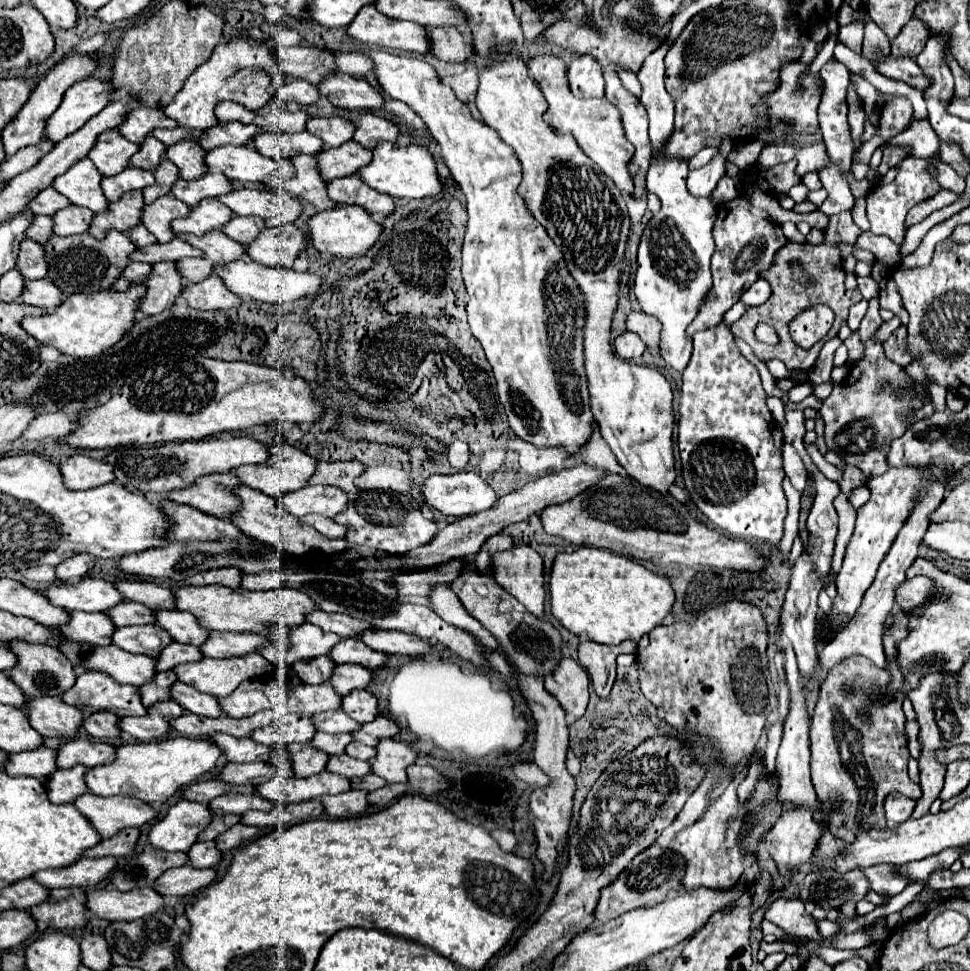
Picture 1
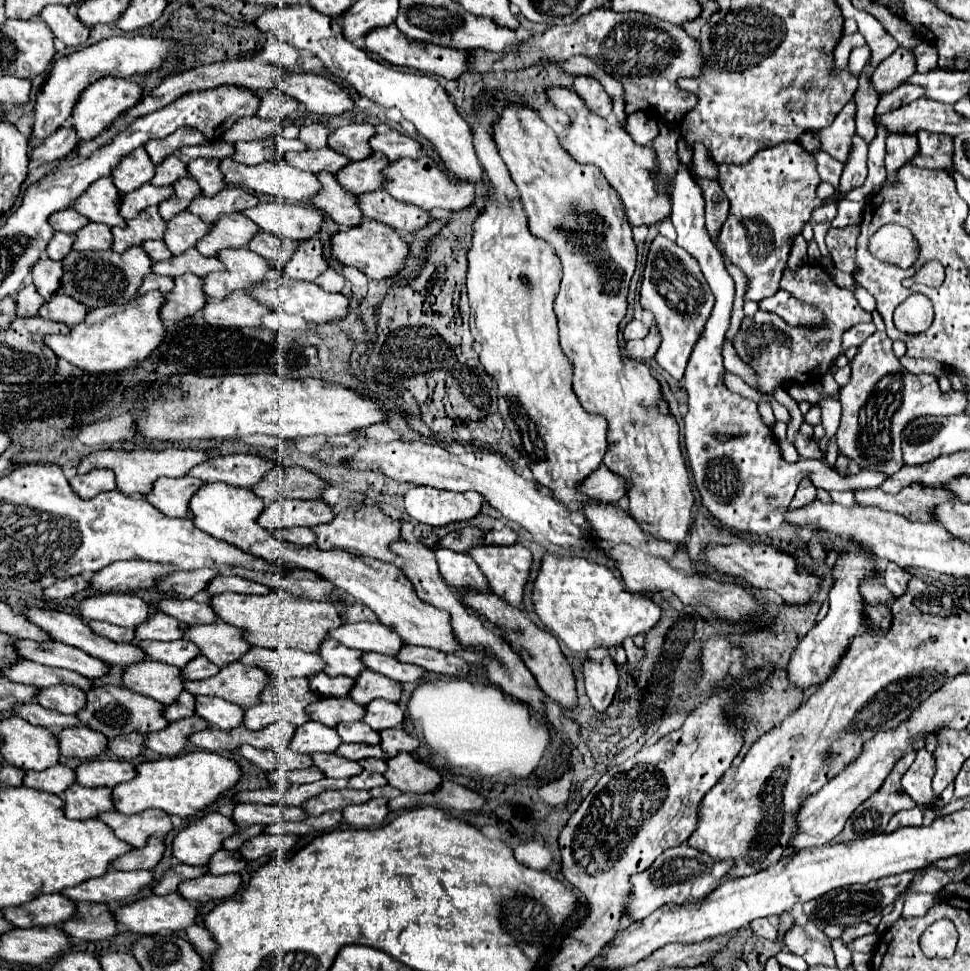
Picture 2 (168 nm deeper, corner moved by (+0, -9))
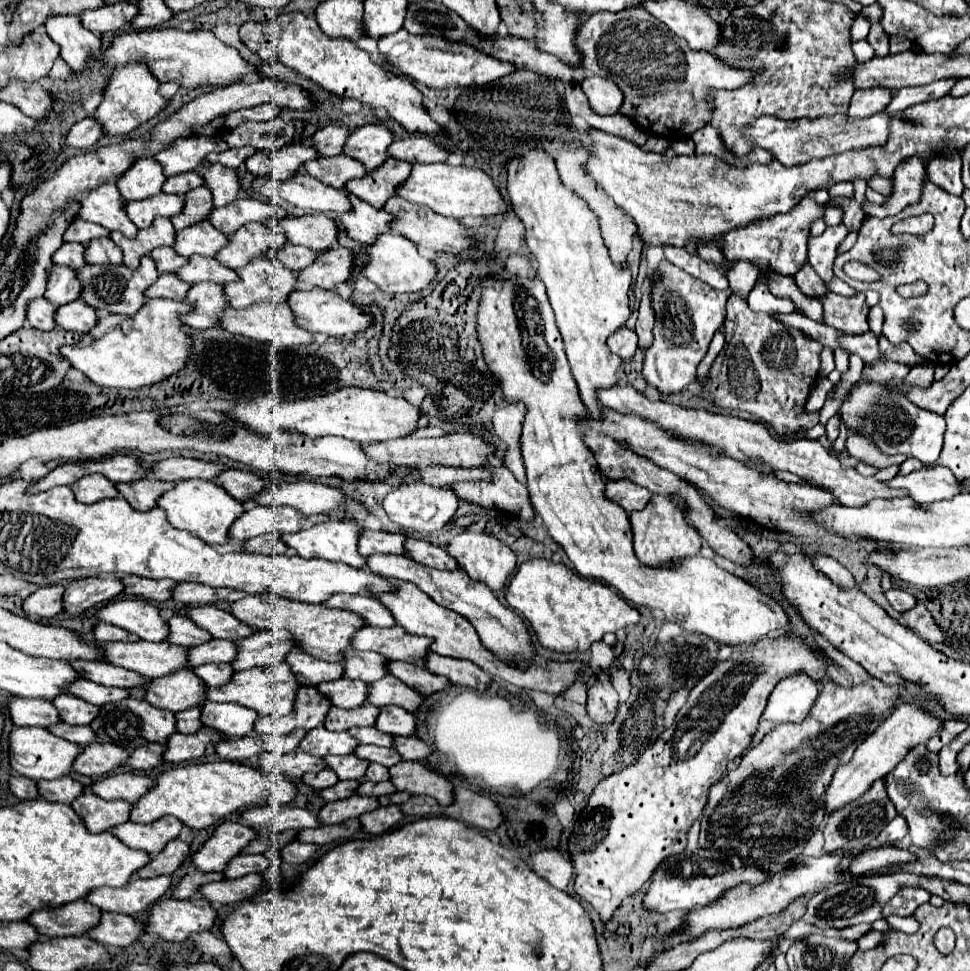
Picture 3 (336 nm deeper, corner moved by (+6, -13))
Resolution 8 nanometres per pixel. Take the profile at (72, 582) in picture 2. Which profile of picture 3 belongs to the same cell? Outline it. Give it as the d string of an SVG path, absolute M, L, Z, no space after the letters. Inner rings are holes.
M63 584L39 588L23 602L23 610L31 618L51 618L63 608L63 590L65 590Z

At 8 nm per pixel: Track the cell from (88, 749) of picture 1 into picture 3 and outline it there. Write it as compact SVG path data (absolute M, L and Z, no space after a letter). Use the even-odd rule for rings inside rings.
M121 772L121 774L109 774L105 778L99 778L91 784L91 792L105 800L127 800L135 802L141 798L149 788L153 786L153 780L141 774Z

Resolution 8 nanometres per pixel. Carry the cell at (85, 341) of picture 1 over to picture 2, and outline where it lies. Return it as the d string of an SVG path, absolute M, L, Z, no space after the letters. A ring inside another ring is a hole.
M147 292L145 296L137 296L133 302L125 306L103 306L95 308L87 314L85 322L75 326L67 336L49 336L45 344L67 362L75 364L77 368L99 374L99 372L121 372L139 362L147 360L153 350L165 340L165 324L159 316L159 310L165 302L161 292Z

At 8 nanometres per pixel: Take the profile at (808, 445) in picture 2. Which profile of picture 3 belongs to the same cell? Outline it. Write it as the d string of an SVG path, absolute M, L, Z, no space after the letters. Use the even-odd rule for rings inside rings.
M613 386L609 390L599 390L599 404L611 410L619 410L621 414L639 414L639 418L647 418L649 422L657 422L663 426L663 430L675 432L679 438L689 442L699 442L703 446L715 446L717 450L723 450L723 454L745 460L745 458L761 458L765 464L781 470L789 470L793 474L803 476L809 484L815 484L823 490L829 490L839 504L845 506L865 506L871 502L871 498L905 498L909 496L907 490L895 490L887 486L885 482L877 482L875 478L865 478L855 472L855 468L843 468L839 458L827 452L817 440L807 438L781 438L771 434L769 428L765 428L759 422L741 420L735 416L725 414L713 414L707 410L693 410L685 406L677 406L663 400L649 400L645 394L637 392L633 386Z

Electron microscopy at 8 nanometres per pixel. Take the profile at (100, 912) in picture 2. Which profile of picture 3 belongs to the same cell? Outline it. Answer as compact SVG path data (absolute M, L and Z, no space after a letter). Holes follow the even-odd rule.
M103 912L99 926L87 930L87 936L107 948L125 948L143 934L143 926L135 922L133 916Z

